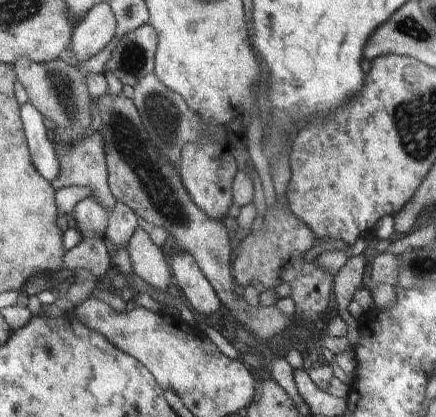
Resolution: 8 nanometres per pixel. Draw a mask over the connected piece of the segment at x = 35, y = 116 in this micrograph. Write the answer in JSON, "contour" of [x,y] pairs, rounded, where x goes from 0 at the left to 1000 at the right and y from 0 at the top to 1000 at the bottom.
{"contour":[[[60,245],[48,252],[48,278],[78,396],[112,436],[131,432],[142,398],[131,355],[112,336],[99,271],[76,247]]]}

